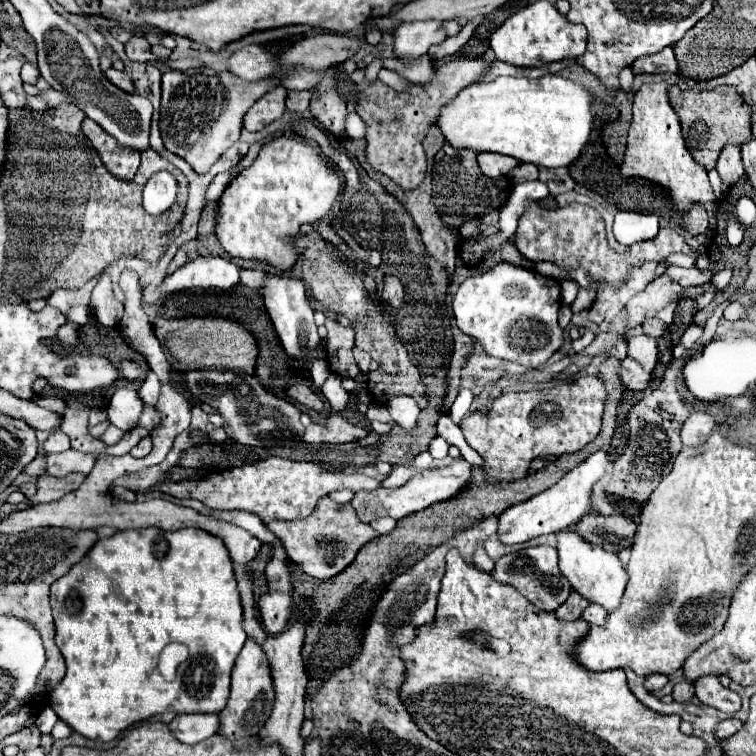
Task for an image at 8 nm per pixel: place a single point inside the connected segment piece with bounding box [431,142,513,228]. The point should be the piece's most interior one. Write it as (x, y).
(461, 191)

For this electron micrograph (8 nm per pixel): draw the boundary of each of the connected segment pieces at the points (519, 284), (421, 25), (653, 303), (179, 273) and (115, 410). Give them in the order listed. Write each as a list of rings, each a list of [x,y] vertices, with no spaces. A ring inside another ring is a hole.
[[[497,264],[485,274],[464,280],[453,296],[452,308],[459,330],[479,340],[485,352],[497,358],[535,368],[563,344],[557,322],[559,290],[551,290],[551,280],[545,276],[513,264]]]
[[[427,20],[427,22],[399,22],[393,28],[393,52],[399,60],[415,60],[433,44],[439,44],[445,40],[445,30],[439,20]]]
[[[665,274],[653,280],[643,292],[635,294],[627,304],[627,334],[635,326],[641,326],[647,318],[653,318],[669,302],[679,300],[683,288],[677,282],[671,282]]]
[[[205,256],[187,262],[179,270],[175,270],[161,288],[151,288],[145,292],[145,300],[153,302],[163,292],[177,292],[185,288],[233,288],[239,284],[241,268],[231,260],[219,256]]]
[[[119,388],[109,402],[109,420],[123,430],[129,430],[139,420],[143,402],[133,388]]]

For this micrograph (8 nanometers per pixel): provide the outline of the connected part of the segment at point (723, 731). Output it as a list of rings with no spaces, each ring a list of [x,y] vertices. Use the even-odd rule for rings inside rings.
[[[727,718],[727,720],[723,720],[721,724],[719,724],[719,728],[715,728],[715,734],[717,734],[717,738],[729,738],[729,736],[733,736],[733,734],[737,734],[741,728],[743,728],[743,720],[737,720],[737,718]]]

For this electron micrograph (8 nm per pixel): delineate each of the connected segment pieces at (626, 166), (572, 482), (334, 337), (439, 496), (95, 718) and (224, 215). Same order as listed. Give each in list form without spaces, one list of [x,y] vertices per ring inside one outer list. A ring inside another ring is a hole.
[[[659,80],[653,84],[643,84],[637,90],[633,100],[633,122],[629,128],[627,152],[625,152],[625,162],[621,164],[621,174],[659,182],[661,186],[671,190],[671,196],[675,198],[679,212],[687,210],[691,202],[703,202],[709,214],[709,228],[715,231],[718,199],[707,180],[707,170],[693,160],[691,152],[685,146],[683,134],[681,134],[681,122],[675,108],[669,102],[667,88],[669,88],[669,82]]]
[[[597,450],[587,460],[583,460],[579,466],[569,470],[549,490],[545,490],[541,494],[535,494],[527,502],[515,504],[509,510],[505,510],[499,516],[499,530],[497,530],[501,540],[505,544],[519,544],[519,542],[527,542],[535,536],[549,534],[549,532],[559,532],[563,528],[569,528],[569,526],[577,524],[583,516],[587,516],[593,510],[591,492],[593,492],[593,486],[605,476],[607,464],[609,464],[609,454],[605,450]]]
[[[335,320],[325,322],[329,334],[327,334],[327,362],[331,370],[343,378],[357,378],[359,368],[353,358],[353,346],[355,346],[355,332],[353,328],[345,328]]]
[[[463,458],[453,460],[449,466],[445,468],[437,468],[437,470],[427,470],[421,474],[415,474],[405,486],[395,488],[395,490],[387,490],[387,488],[379,488],[379,490],[371,490],[371,492],[357,492],[351,500],[351,506],[355,508],[357,516],[369,524],[375,518],[381,516],[389,516],[389,518],[403,518],[407,514],[425,510],[427,506],[435,504],[435,502],[443,502],[447,498],[453,498],[455,494],[459,494],[463,490],[463,486],[469,482],[471,476],[471,464],[465,462]]]
[[[141,528],[141,530],[125,530],[117,532],[111,538],[101,538],[87,556],[75,564],[65,576],[53,582],[51,586],[51,608],[55,618],[55,642],[67,662],[67,674],[55,684],[55,688],[49,692],[49,706],[55,710],[59,720],[63,720],[67,726],[71,726],[77,734],[99,740],[99,742],[111,742],[115,740],[123,730],[127,730],[131,724],[147,720],[155,714],[173,712],[173,714],[185,714],[185,712],[221,712],[229,698],[229,680],[231,670],[235,664],[235,658],[239,656],[247,634],[243,630],[243,610],[241,610],[241,598],[237,590],[237,582],[233,576],[233,562],[227,554],[227,548],[219,538],[211,538],[211,534],[197,530],[197,528],[183,528],[177,532],[161,532],[157,528]],[[177,643],[185,644],[189,648],[189,658],[179,666],[177,678],[173,682],[165,682],[163,676],[157,670],[157,658],[159,652],[165,646]]]
[[[293,138],[267,142],[257,160],[241,170],[219,198],[215,234],[221,246],[231,256],[267,262],[283,272],[291,270],[297,262],[295,236],[301,224],[327,216],[341,192],[339,172],[323,158],[315,146]]]

